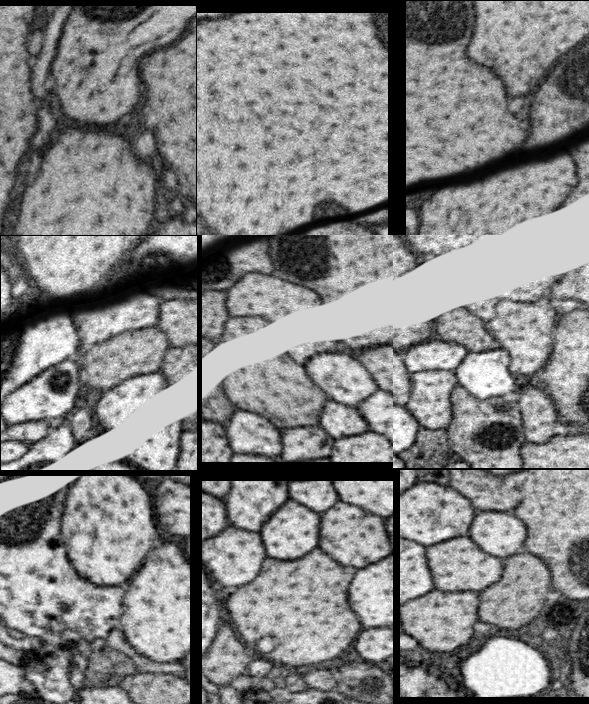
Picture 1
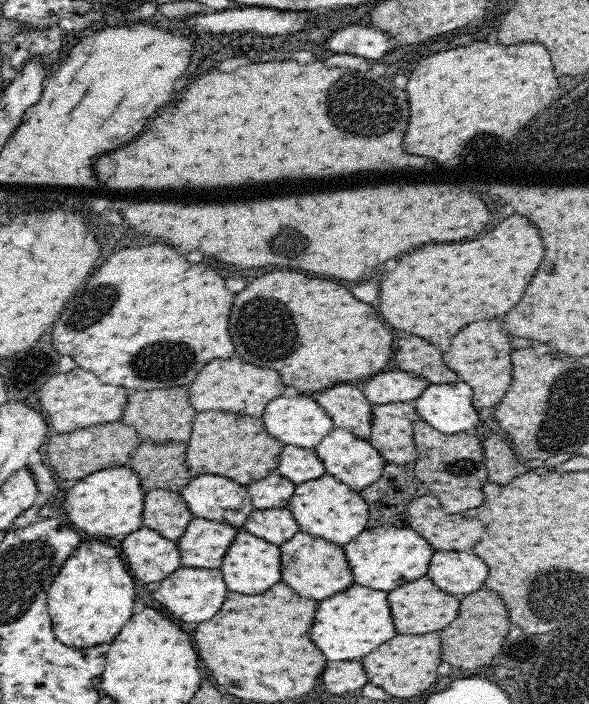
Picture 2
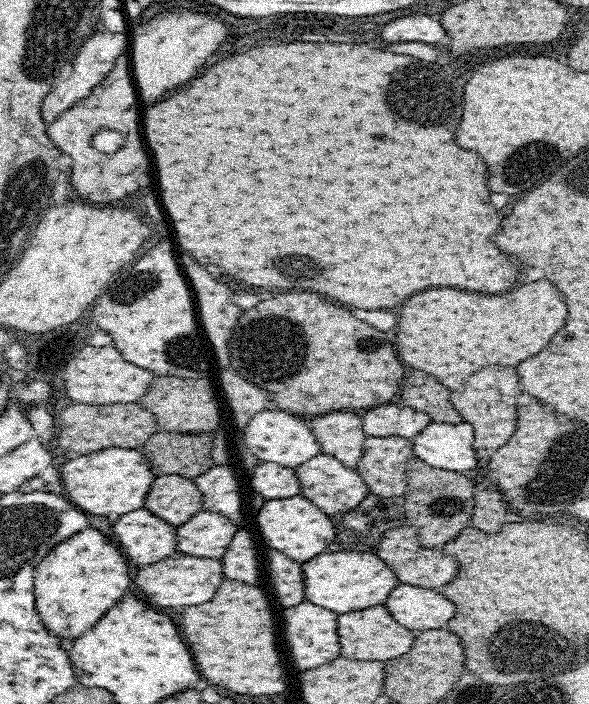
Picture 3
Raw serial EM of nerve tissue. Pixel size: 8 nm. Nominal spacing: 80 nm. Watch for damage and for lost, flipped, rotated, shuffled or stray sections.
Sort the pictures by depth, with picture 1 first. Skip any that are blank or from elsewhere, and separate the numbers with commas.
1, 2, 3

